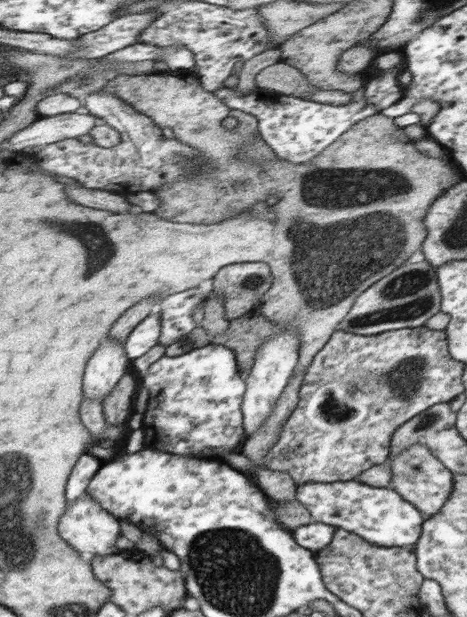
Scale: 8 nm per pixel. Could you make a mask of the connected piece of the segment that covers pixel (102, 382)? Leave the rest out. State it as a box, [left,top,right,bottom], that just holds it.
[85,340,130,401]

